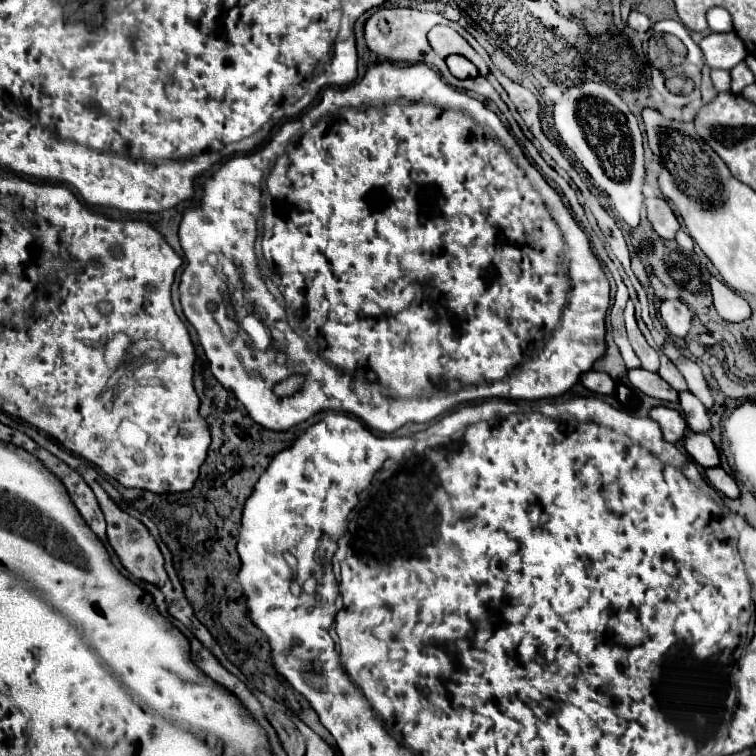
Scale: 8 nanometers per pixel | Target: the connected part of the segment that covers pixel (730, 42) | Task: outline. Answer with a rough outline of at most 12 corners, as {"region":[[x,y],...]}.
{"region":[[735,31],[699,43],[711,69],[733,69],[747,57]]}

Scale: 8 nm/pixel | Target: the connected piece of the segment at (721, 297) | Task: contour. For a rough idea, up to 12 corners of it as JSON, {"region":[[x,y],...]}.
{"region":[[711,277],[715,309],[725,321],[745,321],[751,305]]}

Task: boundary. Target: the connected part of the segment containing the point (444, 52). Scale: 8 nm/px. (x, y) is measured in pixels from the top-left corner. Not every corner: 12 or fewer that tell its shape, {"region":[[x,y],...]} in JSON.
{"region":[[435,25],[429,45],[441,59],[477,53],[453,27]]}

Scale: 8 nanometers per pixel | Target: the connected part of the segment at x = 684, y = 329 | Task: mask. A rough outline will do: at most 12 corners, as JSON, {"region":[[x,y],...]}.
{"region":[[679,299],[661,301],[669,333],[685,337],[693,313]]}

